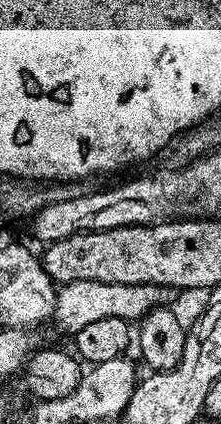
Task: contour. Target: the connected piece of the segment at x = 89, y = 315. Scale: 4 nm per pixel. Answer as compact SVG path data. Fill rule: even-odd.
M71 281L57 288L55 320L58 320L69 334L76 334L90 322L100 322L103 318L123 318L130 322L140 321L151 309L160 308L171 295L170 289L159 285L121 285L99 281Z

